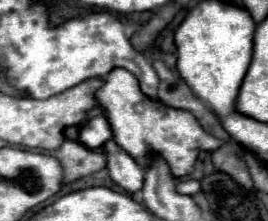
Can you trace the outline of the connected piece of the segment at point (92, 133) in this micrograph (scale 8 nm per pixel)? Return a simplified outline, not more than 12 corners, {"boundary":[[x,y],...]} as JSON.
{"boundary":[[104,115],[90,119],[80,129],[80,141],[98,149],[112,139]]}

